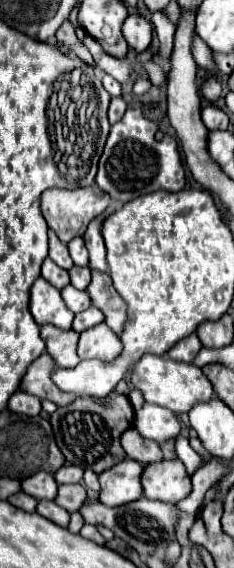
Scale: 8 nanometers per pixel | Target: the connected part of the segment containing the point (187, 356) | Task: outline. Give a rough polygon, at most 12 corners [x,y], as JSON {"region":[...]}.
{"region":[[196,334],[176,342],[168,356],[180,362],[192,362],[202,348]]}

